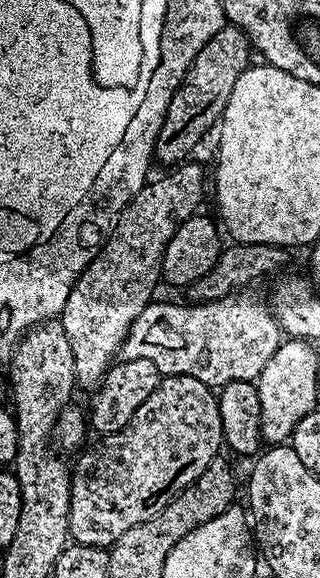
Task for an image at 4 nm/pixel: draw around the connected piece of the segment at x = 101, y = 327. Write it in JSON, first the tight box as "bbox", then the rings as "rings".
{"bbox":[59,162,205,386],"rings":[[[182,162],[166,171],[162,180],[146,183],[117,217],[96,258],[73,283],[59,319],[71,344],[78,385],[96,386],[105,377],[135,318],[154,299],[167,242],[187,218],[198,215],[205,196],[205,172],[193,163]]]}

